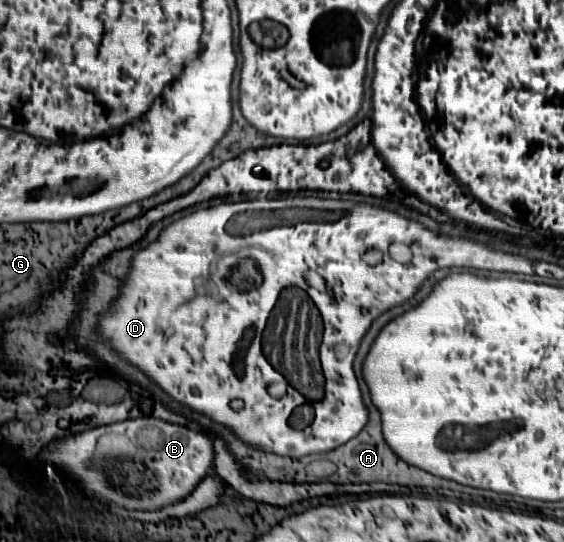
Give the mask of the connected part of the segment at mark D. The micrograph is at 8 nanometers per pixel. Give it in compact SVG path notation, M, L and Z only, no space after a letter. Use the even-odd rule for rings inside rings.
M284 194L280 199L224 202L210 209L198 209L168 225L154 243L134 255L132 271L120 289L120 299L112 311L108 311L110 319L106 317L108 313L100 317L100 333L124 359L138 365L176 401L228 425L238 437L258 449L304 457L336 449L364 429L368 423L368 409L362 401L354 373L356 349L372 321L414 297L434 271L446 267L524 275L542 275L544 271L528 259L492 251L486 245L466 239L436 235L420 223L408 221L386 209L354 201L294 194ZM286 207L312 209L312 221L258 231L226 229L228 221L238 213L256 211L256 215L262 215L266 209L276 211ZM392 241L412 245L414 257L410 265L400 265L388 257L388 245ZM366 249L382 251L382 261L378 265L364 263L362 255ZM246 259L256 261L262 281L256 287L238 289L226 281L226 275L232 265L244 263ZM308 269L314 269L324 277L328 291L320 293L304 283L304 271ZM286 287L304 289L324 321L320 363L326 379L326 393L324 399L316 401L316 417L306 429L294 429L290 425L290 415L304 403L304 395L292 389L292 385L268 365L260 351L260 325L264 325L264 313L272 311L276 297ZM248 329L254 337L244 351L244 373L238 377L234 367L238 343ZM276 381L286 385L286 395L280 399L268 393L268 387ZM234 399L244 401L240 411L230 407Z

